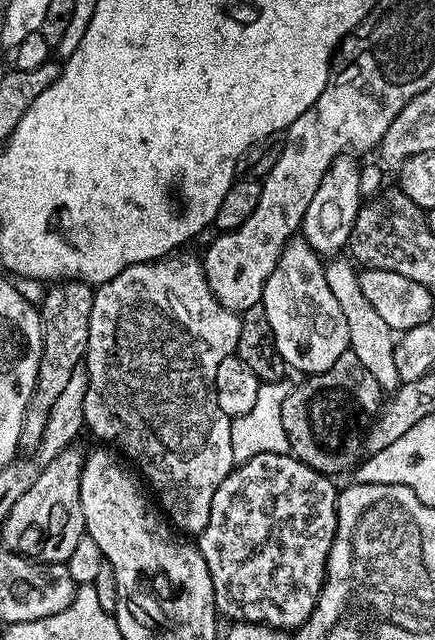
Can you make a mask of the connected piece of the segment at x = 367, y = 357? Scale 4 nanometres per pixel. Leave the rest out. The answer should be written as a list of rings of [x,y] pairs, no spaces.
[[[345,256],[334,257],[326,265],[327,288],[331,288],[331,296],[335,296],[343,317],[347,319],[349,350],[359,360],[359,364],[363,364],[363,368],[367,368],[367,372],[375,376],[382,391],[392,392],[402,383],[399,368],[395,368],[395,332],[379,317],[379,312],[375,312],[375,308],[367,304],[367,298],[359,288],[358,271],[353,270],[354,263],[348,257],[346,258]]]

